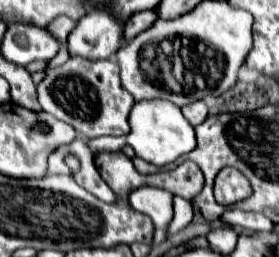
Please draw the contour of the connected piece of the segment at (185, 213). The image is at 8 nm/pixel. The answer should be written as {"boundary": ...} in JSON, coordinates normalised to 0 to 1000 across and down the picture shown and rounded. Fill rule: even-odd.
{"boundary":[[[631,763],[624,770],[624,856],[602,887],[602,918],[609,911],[631,911],[645,903],[659,879],[674,879],[688,864],[688,840],[695,840],[695,809],[688,809],[688,786]]]}

